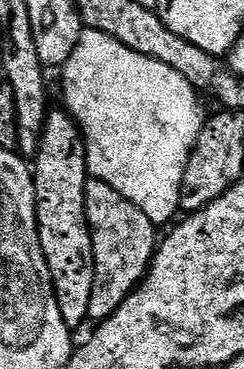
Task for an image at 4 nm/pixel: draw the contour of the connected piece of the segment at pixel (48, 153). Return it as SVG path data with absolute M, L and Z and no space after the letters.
M50 110L41 128L41 143L35 156L33 171L33 188L37 194L37 236L53 278L53 292L59 305L59 313L63 313L63 321L71 329L77 329L81 322L89 319L91 305L91 289L95 281L93 268L93 235L89 232L89 219L85 215L85 185L91 176L85 160L85 141L81 128L77 126L68 110Z

